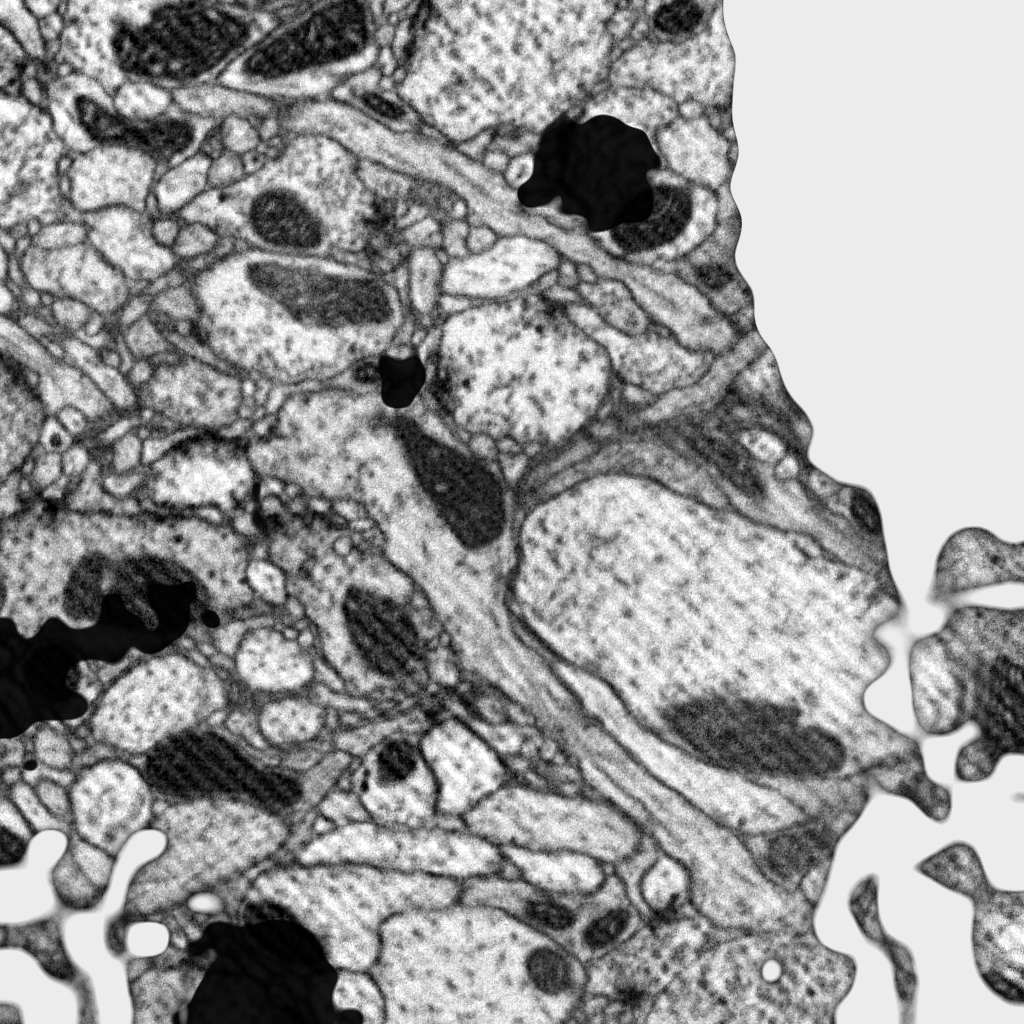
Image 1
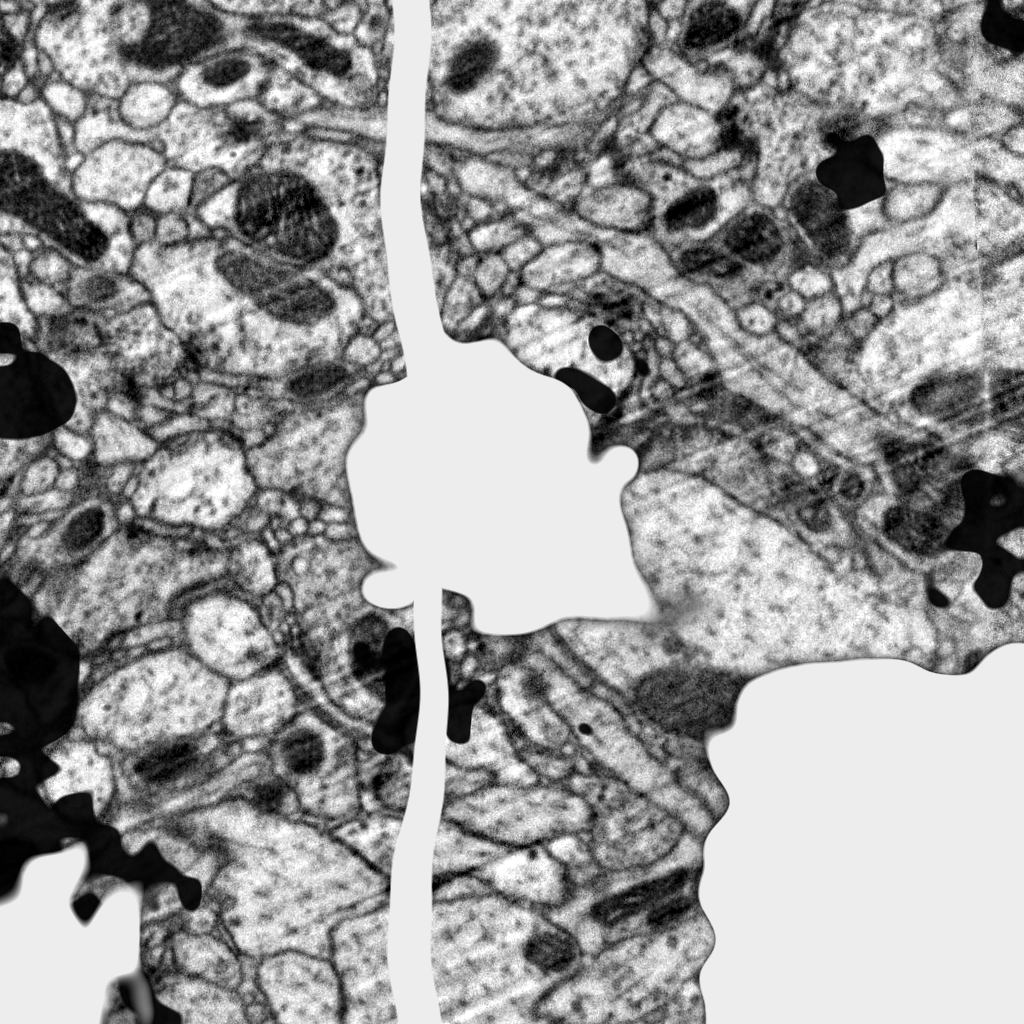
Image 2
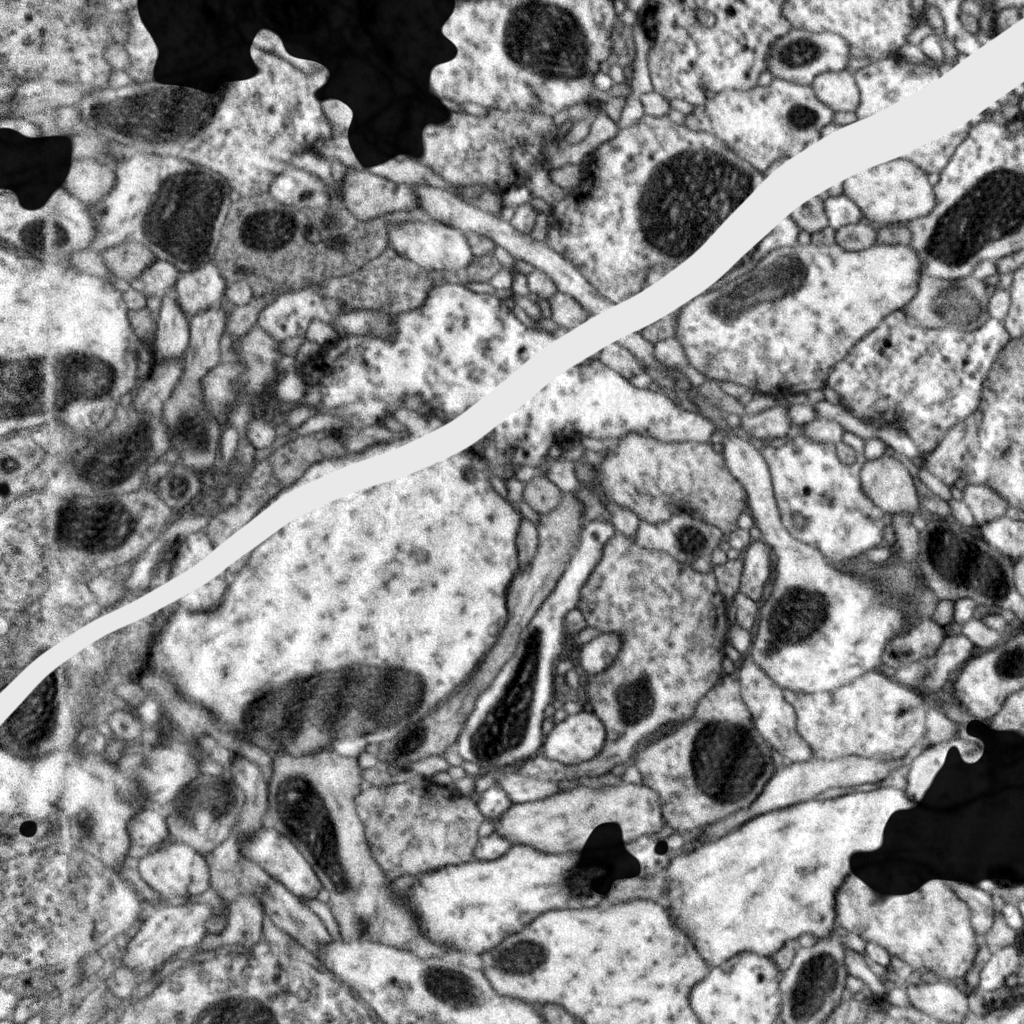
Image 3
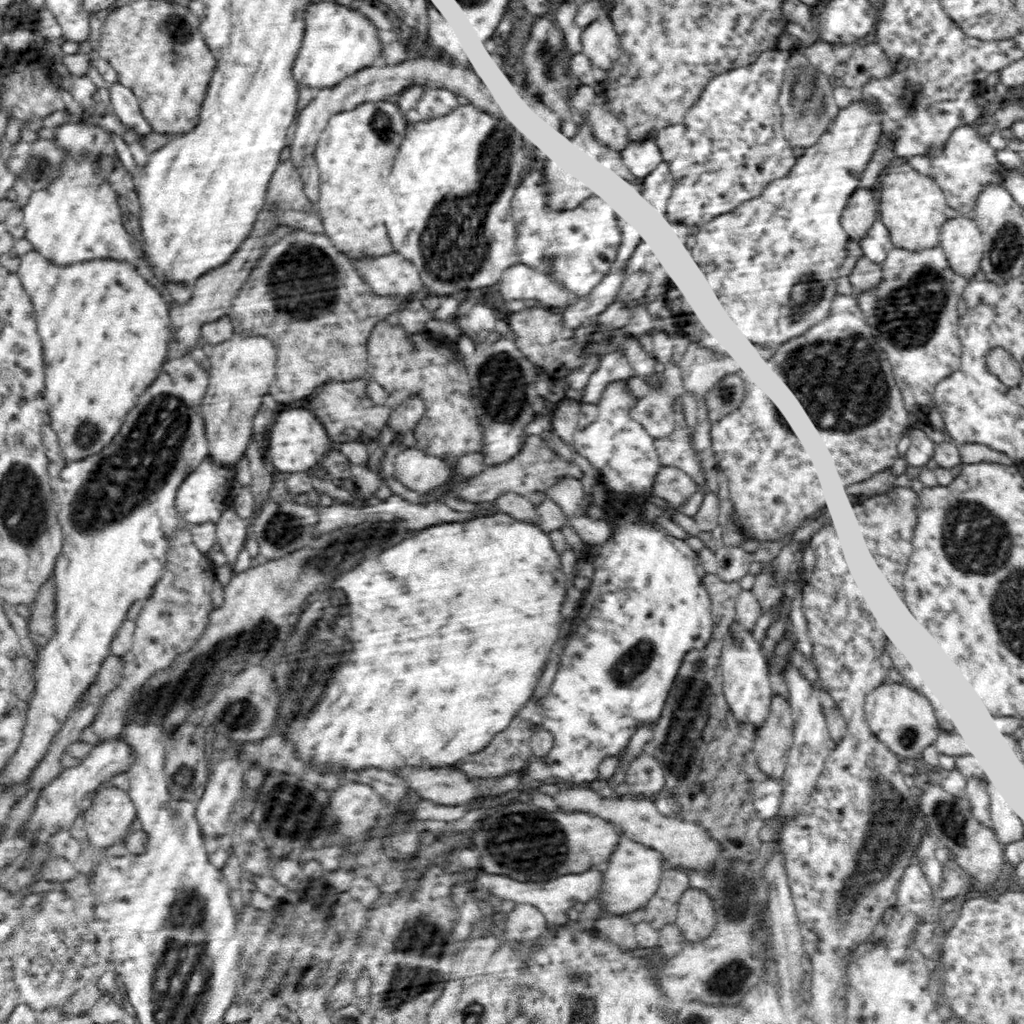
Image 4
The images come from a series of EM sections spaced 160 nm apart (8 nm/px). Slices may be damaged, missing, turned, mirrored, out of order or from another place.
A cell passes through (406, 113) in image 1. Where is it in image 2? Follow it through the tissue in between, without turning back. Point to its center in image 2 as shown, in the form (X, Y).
(127, 30)

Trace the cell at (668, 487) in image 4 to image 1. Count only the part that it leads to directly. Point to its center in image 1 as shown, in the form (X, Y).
(422, 266)

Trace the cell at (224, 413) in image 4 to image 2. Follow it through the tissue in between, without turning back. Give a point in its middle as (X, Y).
(533, 816)

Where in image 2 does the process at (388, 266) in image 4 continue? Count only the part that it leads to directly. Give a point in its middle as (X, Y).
(260, 706)

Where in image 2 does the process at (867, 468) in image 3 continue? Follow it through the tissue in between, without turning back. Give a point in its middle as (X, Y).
(115, 441)

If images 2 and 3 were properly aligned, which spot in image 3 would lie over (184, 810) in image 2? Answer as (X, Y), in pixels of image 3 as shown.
(833, 824)

